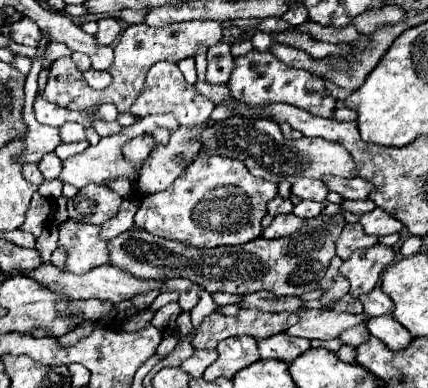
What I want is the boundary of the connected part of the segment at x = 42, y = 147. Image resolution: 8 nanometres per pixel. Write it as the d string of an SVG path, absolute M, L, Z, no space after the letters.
M33 60L31 70L27 74L25 82L25 108L23 108L23 120L29 126L29 134L25 138L25 150L23 156L19 158L23 164L25 162L39 162L47 152L55 150L55 146L61 142L57 128L53 126L43 126L35 120L33 114L33 100L37 96L37 76L41 72L41 60Z

